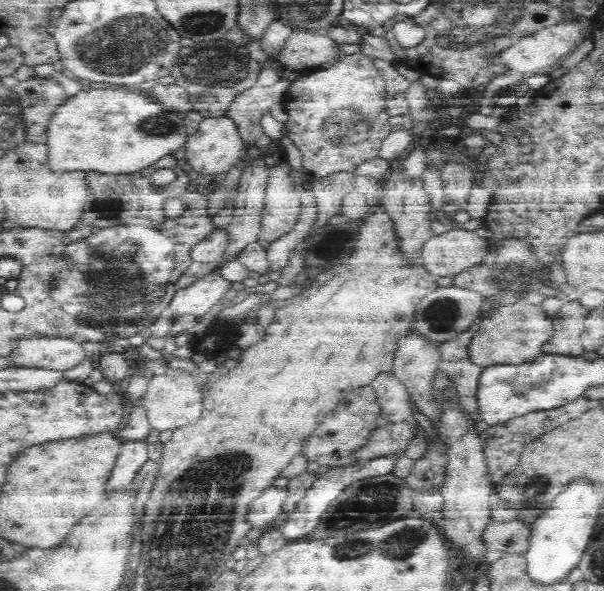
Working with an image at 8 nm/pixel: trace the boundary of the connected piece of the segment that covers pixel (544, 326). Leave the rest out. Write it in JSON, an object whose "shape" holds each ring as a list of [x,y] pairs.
{"shape":[[[520,297],[492,309],[488,316],[481,320],[479,331],[469,345],[471,360],[485,367],[493,364],[520,364],[541,356],[541,345],[553,335],[553,323],[547,315],[531,317],[531,312],[543,312],[543,309]]]}

